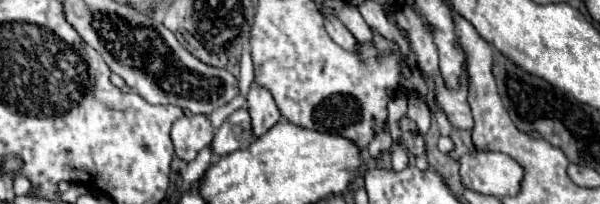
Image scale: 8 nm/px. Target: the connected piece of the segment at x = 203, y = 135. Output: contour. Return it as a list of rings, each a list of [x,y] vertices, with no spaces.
[[[184,115],[172,125],[172,143],[176,157],[184,161],[194,161],[200,149],[210,145],[214,137],[214,129],[208,117],[202,115]]]

